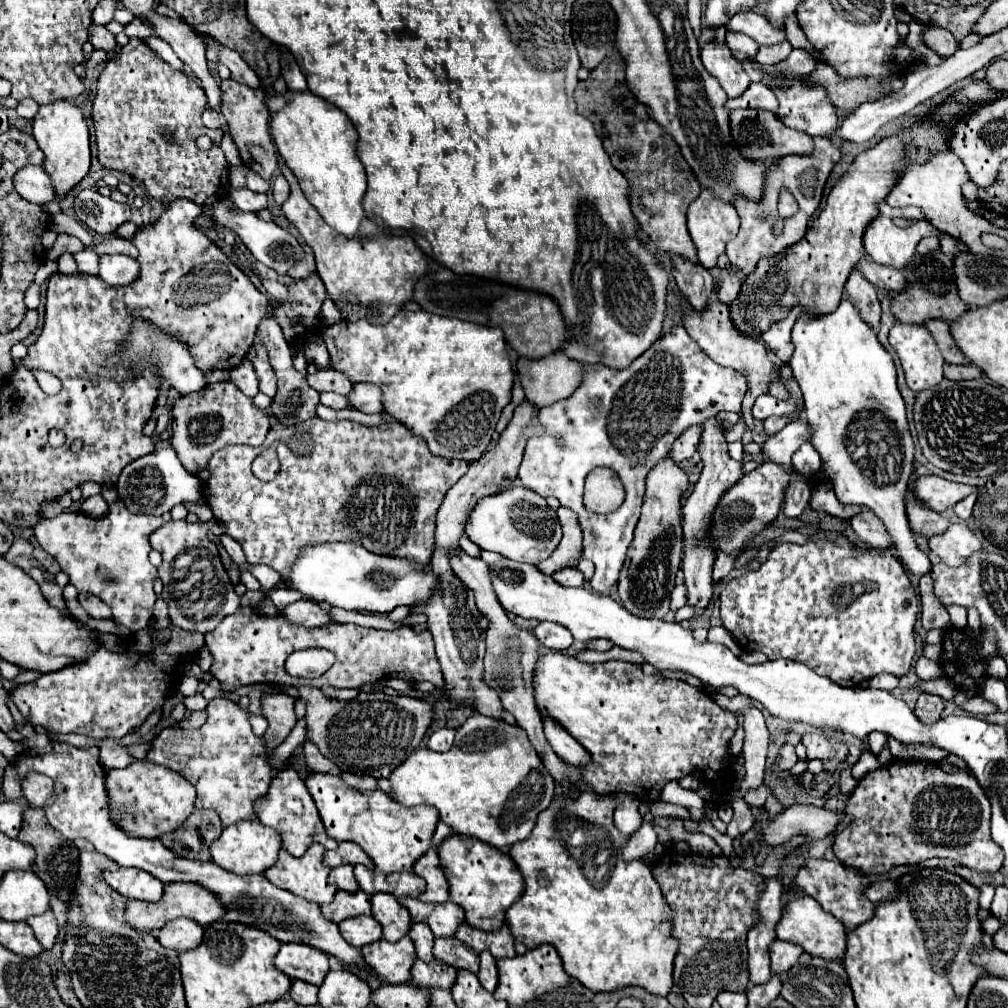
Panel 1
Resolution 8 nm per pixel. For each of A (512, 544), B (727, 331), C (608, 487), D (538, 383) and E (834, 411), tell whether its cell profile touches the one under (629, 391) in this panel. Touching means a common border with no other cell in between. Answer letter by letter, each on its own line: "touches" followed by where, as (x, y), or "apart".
A: touches (532, 489)
B: touches (718, 363)
C: touches (584, 486)
D: touches (569, 395)
E: apart

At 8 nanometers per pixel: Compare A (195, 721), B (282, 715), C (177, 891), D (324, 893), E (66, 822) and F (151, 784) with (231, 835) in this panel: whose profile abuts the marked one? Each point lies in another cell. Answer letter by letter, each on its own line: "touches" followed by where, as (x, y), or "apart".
A: apart
B: apart
C: apart
D: touches (275, 863)
E: touches (232, 871)
F: apart

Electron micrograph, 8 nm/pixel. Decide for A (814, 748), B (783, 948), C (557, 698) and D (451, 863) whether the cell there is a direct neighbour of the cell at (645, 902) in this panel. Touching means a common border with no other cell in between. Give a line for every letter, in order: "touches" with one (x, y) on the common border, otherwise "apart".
A: apart
B: apart
C: touches (601, 794)
D: touches (523, 885)

